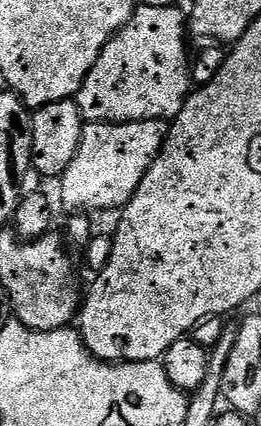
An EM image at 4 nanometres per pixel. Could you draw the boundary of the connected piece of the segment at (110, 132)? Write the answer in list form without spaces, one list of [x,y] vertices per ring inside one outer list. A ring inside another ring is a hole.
[[[141,121],[140,123],[83,124],[80,147],[68,163],[68,171],[60,178],[62,201],[78,215],[95,215],[105,209],[121,211],[136,195],[144,175],[162,152],[168,125],[165,121]]]

